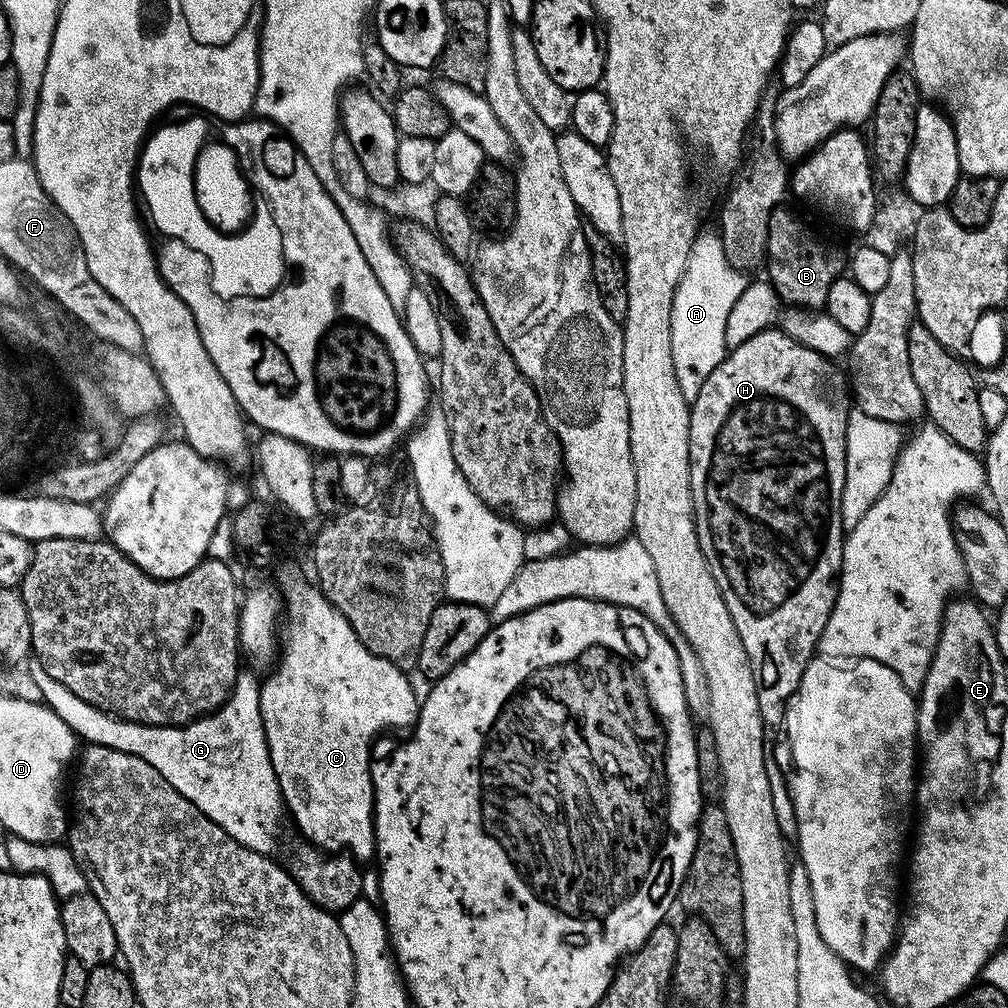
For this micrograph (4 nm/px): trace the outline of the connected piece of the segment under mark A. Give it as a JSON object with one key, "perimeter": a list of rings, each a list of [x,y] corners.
{"perimeter":[[[701,231],[693,242],[689,260],[685,264],[685,272],[677,284],[677,289],[674,290],[673,309],[670,310],[670,350],[673,356],[674,374],[685,400],[689,402],[695,400],[698,390],[702,390],[702,382],[706,382],[706,378],[714,374],[714,370],[728,355],[726,320],[749,283],[749,277],[745,273],[737,272],[727,262],[719,235],[715,231]]]}

